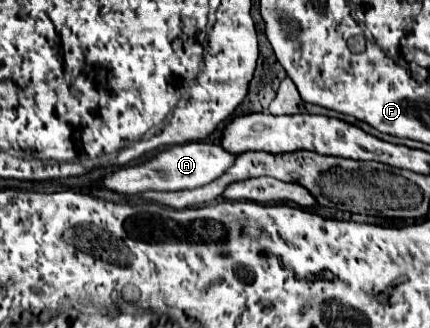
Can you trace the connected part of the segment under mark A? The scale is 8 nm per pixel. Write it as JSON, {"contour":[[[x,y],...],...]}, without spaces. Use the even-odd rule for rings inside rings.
{"contour":[[[193,141],[193,143],[169,147],[169,149],[161,151],[159,155],[155,155],[153,159],[149,159],[149,161],[145,161],[141,165],[119,169],[113,175],[107,175],[101,185],[105,189],[113,189],[117,193],[145,193],[145,191],[193,189],[193,187],[207,185],[207,183],[215,181],[217,177],[221,177],[225,173],[225,169],[231,169],[235,157],[237,155],[221,149],[221,145],[217,145],[217,143]]]}

